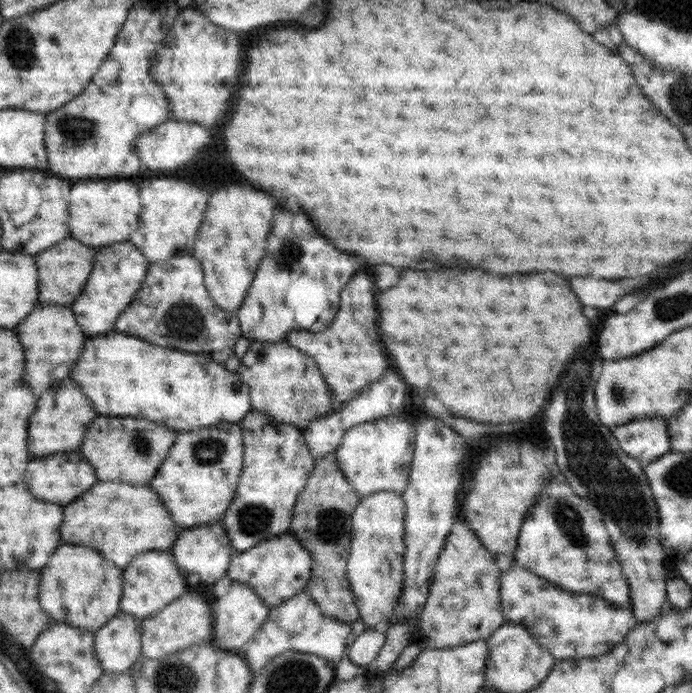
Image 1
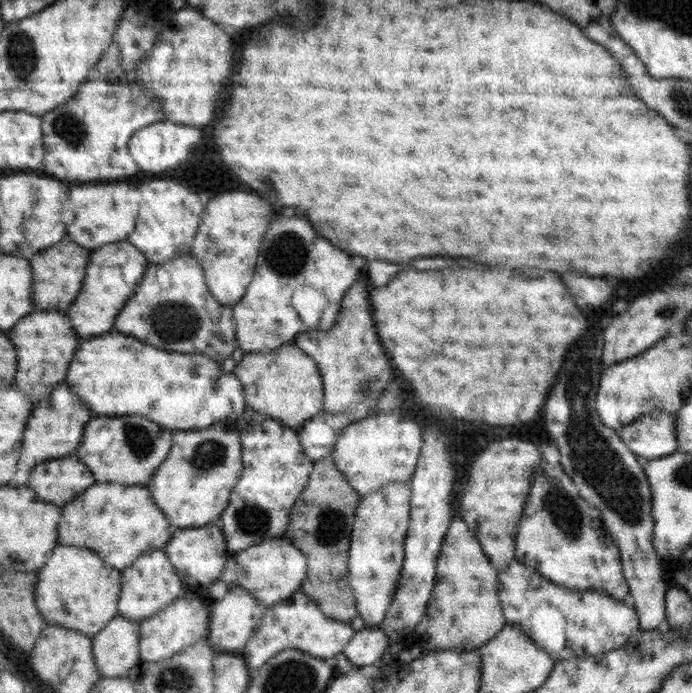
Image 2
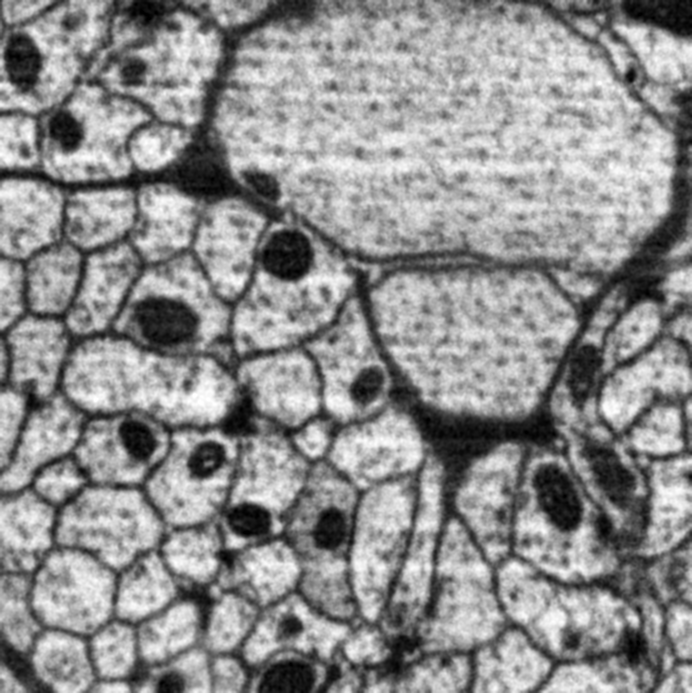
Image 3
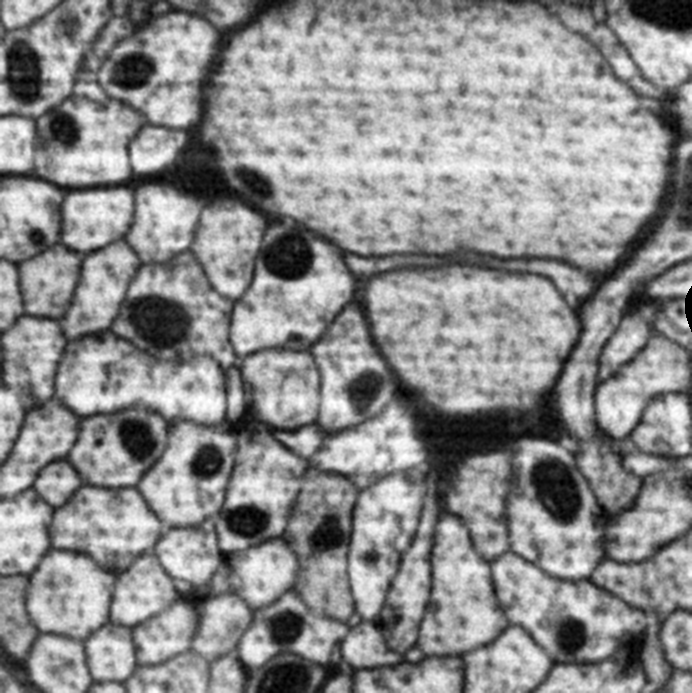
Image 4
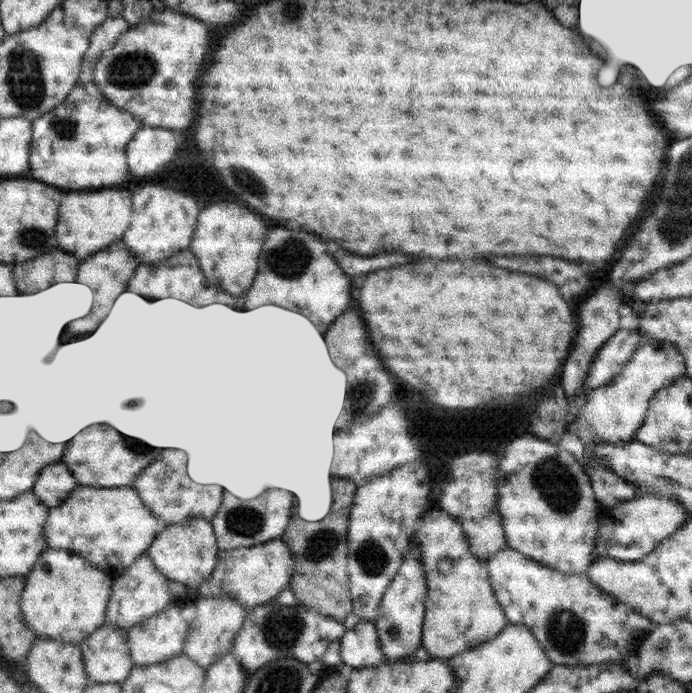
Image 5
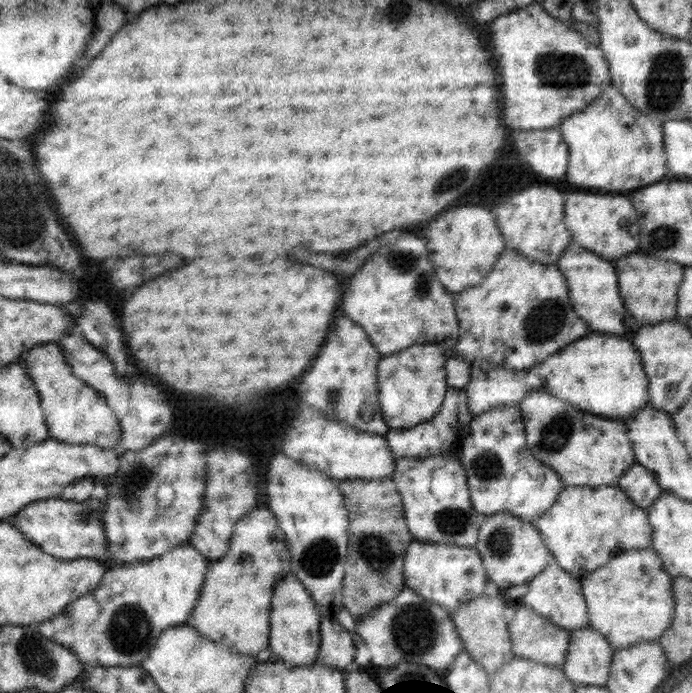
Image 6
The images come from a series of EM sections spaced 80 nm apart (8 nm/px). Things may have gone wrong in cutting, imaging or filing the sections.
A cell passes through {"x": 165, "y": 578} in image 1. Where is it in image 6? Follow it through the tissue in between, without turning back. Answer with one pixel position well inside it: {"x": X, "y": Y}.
{"x": 555, "y": 595}

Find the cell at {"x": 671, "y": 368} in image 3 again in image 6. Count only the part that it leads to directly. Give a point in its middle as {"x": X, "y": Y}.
{"x": 75, "y": 414}

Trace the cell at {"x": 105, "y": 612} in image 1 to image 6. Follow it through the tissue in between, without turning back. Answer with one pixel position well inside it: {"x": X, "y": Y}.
{"x": 629, "y": 600}

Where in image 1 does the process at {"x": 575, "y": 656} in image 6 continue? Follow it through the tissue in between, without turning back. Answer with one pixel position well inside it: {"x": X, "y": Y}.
{"x": 117, "y": 645}

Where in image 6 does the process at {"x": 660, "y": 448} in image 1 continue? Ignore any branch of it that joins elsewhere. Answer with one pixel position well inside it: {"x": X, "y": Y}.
{"x": 17, "y": 412}

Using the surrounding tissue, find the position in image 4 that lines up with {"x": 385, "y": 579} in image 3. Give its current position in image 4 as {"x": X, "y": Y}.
{"x": 385, "y": 579}

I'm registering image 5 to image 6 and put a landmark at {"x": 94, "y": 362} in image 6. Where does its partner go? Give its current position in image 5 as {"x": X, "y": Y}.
{"x": 597, "y": 362}

